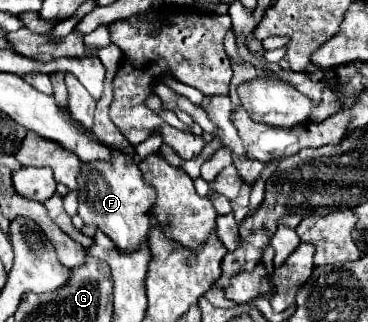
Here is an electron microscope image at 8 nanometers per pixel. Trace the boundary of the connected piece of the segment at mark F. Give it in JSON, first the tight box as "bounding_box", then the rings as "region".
{"bounding_box":[78,151,156,253],"region":[[[112,151],[112,163],[84,163],[78,183],[78,215],[86,225],[94,225],[104,231],[122,253],[134,253],[144,241],[148,241],[148,233],[152,227],[148,209],[150,205],[154,205],[156,193],[150,185],[144,183],[140,169],[130,157],[122,155],[120,151]]]}

